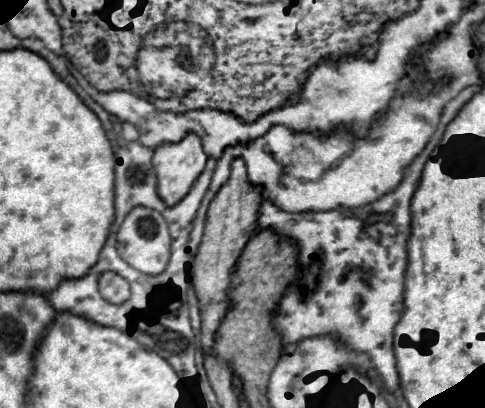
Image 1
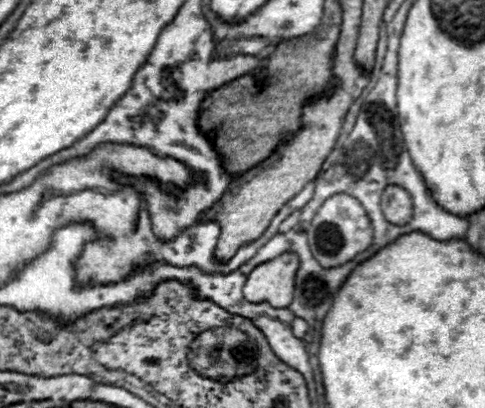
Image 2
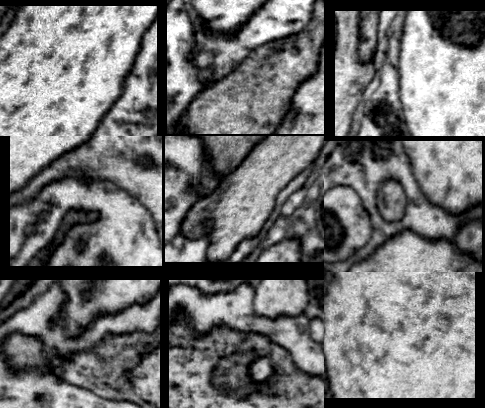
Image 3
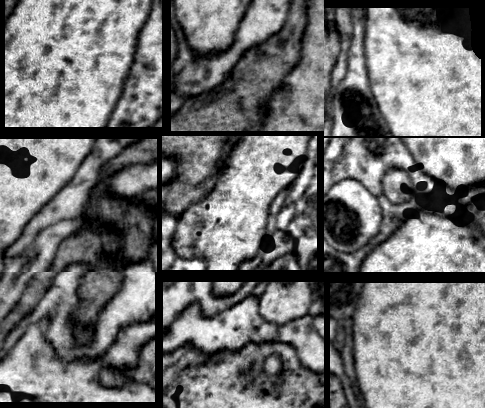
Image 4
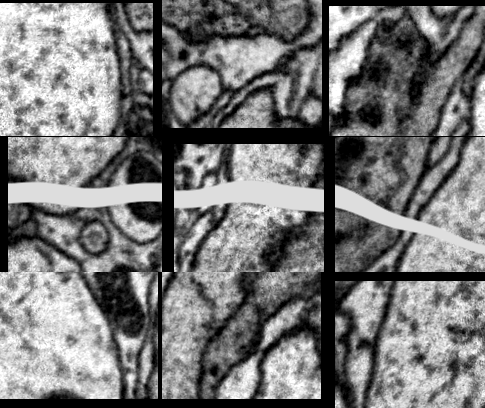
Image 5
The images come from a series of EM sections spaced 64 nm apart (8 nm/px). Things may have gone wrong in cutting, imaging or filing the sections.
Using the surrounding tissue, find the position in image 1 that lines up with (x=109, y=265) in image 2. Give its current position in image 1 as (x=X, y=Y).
(x=327, y=90)

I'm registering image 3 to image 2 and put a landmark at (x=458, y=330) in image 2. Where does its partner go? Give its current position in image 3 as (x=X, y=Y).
(x=448, y=305)

